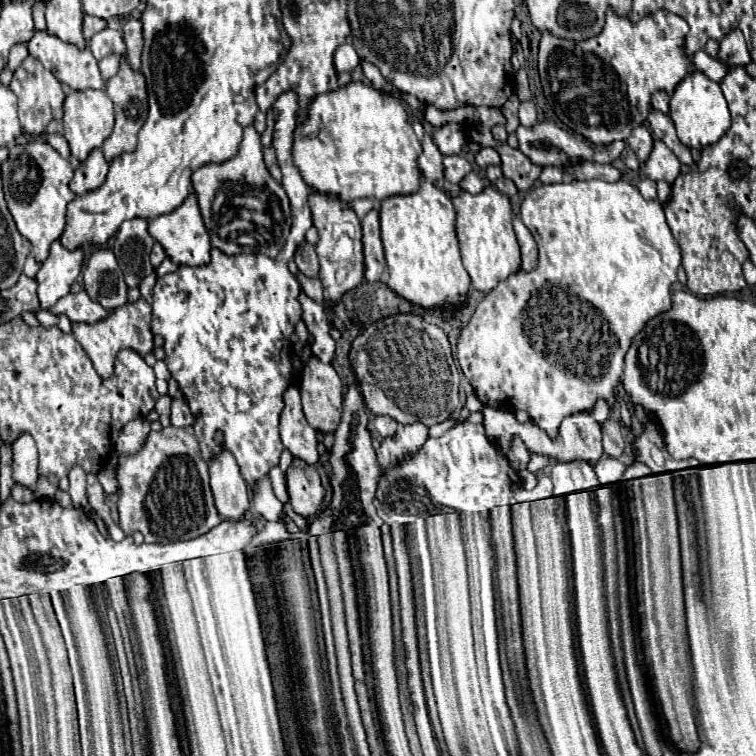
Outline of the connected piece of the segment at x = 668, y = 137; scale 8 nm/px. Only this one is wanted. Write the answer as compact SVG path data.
M652 110L652 112L648 114L648 124L650 124L650 130L678 156L678 160L680 160L682 164L686 164L686 166L690 166L690 168L696 168L696 164L694 164L694 160L692 160L692 156L690 156L690 148L684 146L684 144L678 140L678 136L676 136L676 130L674 130L674 124L672 124L670 116Z

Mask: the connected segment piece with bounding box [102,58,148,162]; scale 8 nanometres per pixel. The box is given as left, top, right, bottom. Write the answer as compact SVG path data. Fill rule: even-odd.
M122 58L120 62L120 70L116 76L112 76L106 82L106 94L110 96L110 100L114 102L114 110L116 110L116 126L114 132L110 134L110 138L104 142L102 152L106 156L106 160L110 162L112 158L124 154L124 152L134 152L136 150L136 134L142 128L146 116L148 116L148 92L146 92L146 80L142 72L134 72L128 64L126 58Z

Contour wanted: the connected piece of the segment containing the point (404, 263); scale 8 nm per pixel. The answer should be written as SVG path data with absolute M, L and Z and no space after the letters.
M422 176L420 188L414 194L390 196L380 202L380 230L382 230L382 244L384 244L386 262L388 262L388 274L390 274L388 286L398 296L428 310L440 310L446 302L466 300L470 290L470 276L464 270L460 260L454 222L456 222L456 212L454 212L450 196L442 188L428 182L424 176Z

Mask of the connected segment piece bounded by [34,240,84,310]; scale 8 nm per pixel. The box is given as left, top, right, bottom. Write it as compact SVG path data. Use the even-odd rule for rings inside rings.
M60 240L50 246L50 256L40 266L38 274L34 276L38 284L38 300L44 310L54 306L62 296L70 292L72 282L78 278L82 268L82 250L66 250Z

